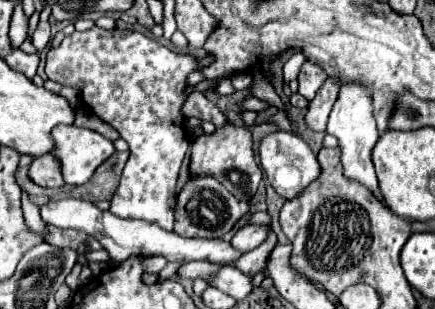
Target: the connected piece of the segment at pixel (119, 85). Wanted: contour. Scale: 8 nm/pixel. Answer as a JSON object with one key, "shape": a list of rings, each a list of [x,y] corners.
{"shape":[[[93,26],[85,32],[75,30],[59,48],[47,52],[45,72],[49,80],[75,88],[81,94],[83,106],[111,124],[129,144],[131,154],[123,168],[121,184],[109,200],[111,214],[147,220],[173,230],[177,174],[189,146],[183,114],[179,112],[185,102],[185,78],[207,64],[211,64],[209,56],[193,60],[129,28],[103,30]]]}

